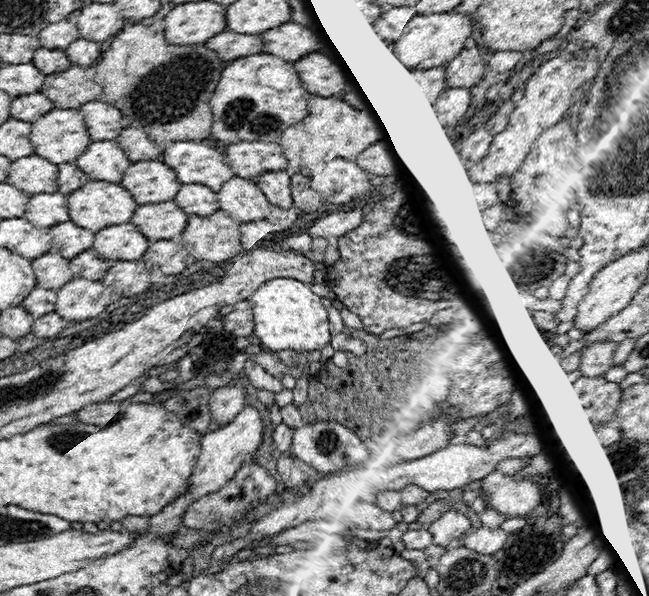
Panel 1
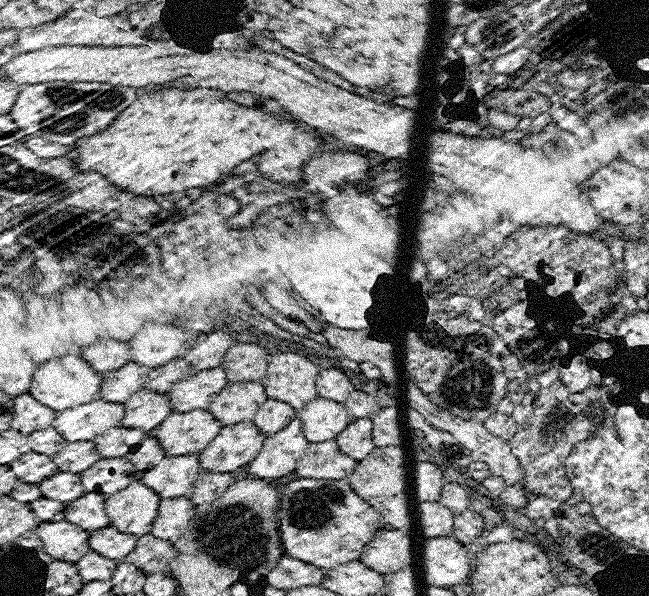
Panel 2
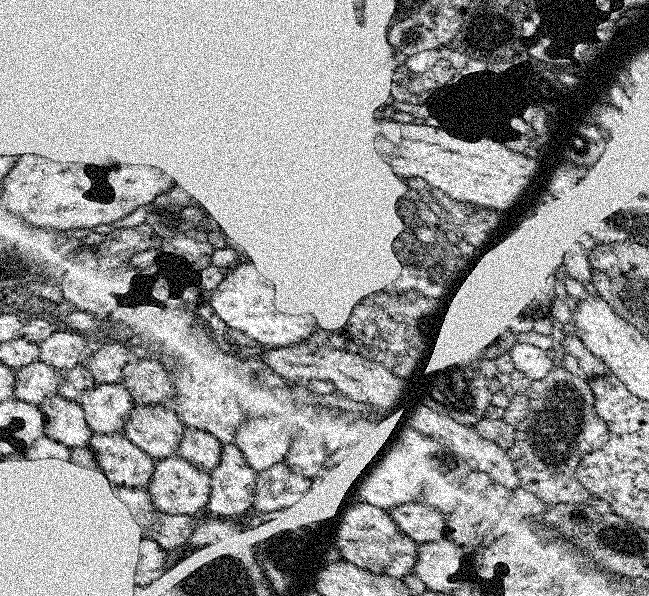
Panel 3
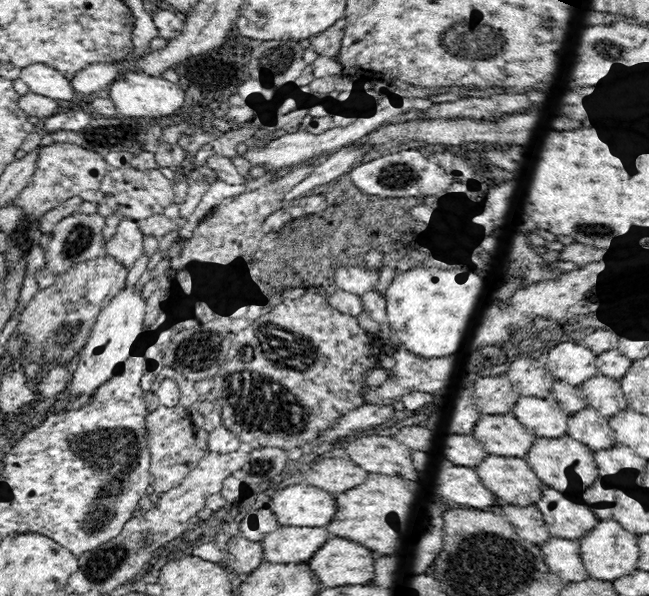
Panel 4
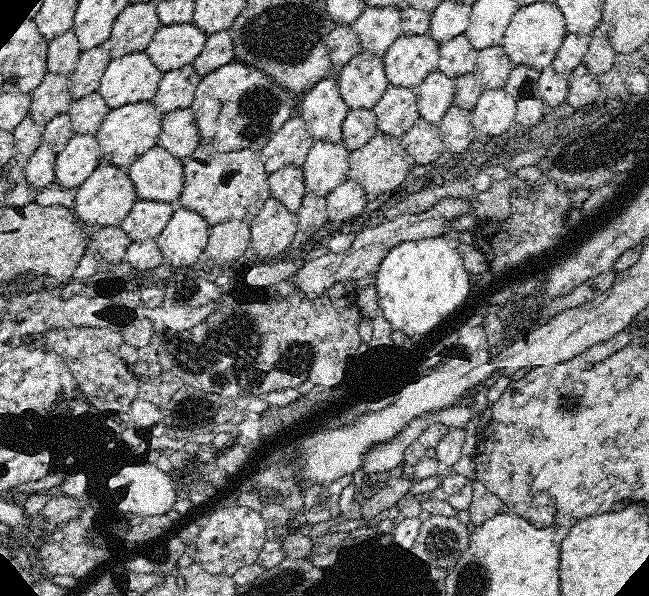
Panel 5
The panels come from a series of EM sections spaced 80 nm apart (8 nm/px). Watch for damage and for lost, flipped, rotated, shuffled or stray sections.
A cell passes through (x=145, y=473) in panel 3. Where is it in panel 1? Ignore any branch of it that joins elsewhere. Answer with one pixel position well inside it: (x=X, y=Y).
(x=98, y=204)

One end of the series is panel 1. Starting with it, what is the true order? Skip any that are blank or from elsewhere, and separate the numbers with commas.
1, 4, 5, 2, 3

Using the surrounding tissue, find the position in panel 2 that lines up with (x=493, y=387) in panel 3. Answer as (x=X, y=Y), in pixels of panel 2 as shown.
(x=510, y=385)

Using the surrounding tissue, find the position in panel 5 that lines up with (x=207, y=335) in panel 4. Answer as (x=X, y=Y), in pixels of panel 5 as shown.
(x=207, y=422)

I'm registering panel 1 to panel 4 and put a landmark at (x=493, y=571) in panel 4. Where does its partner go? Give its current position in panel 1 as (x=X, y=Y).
(x=163, y=86)

